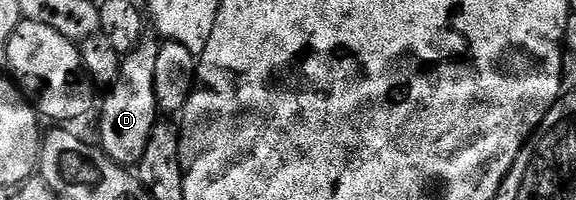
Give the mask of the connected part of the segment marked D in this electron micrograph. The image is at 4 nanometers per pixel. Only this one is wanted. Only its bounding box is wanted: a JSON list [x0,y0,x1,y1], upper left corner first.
[100,33,160,165]

